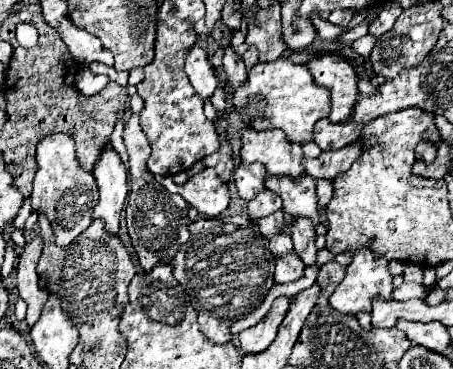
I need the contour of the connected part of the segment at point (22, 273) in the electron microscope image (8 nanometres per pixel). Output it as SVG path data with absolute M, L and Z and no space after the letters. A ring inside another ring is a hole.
M33 234L33 238L25 244L17 264L17 290L19 290L19 296L27 302L29 326L37 322L39 312L47 300L45 290L39 288L39 276L37 276L37 262L39 262L41 250L43 250L43 238L41 234Z

